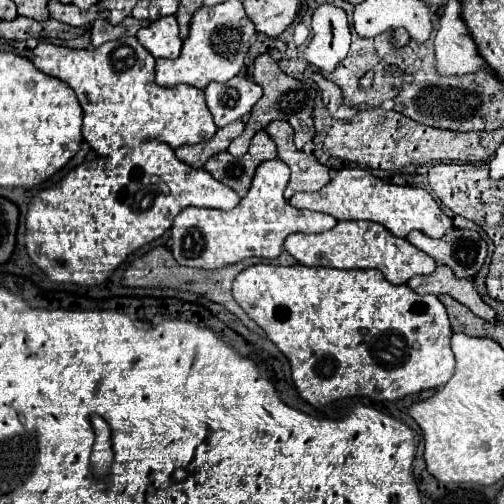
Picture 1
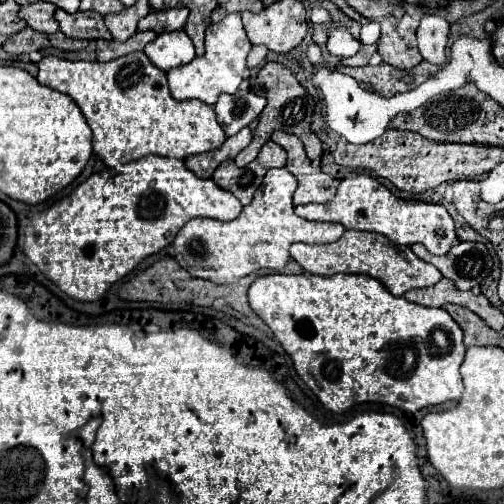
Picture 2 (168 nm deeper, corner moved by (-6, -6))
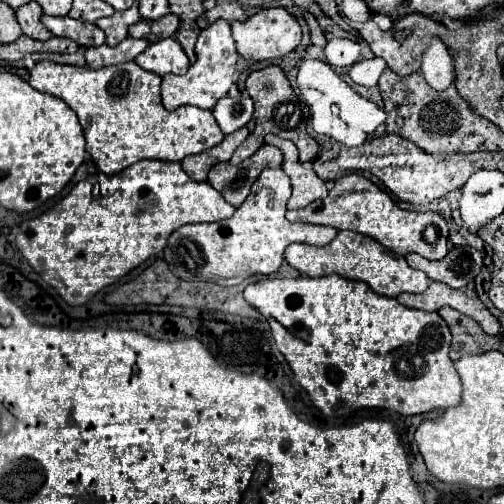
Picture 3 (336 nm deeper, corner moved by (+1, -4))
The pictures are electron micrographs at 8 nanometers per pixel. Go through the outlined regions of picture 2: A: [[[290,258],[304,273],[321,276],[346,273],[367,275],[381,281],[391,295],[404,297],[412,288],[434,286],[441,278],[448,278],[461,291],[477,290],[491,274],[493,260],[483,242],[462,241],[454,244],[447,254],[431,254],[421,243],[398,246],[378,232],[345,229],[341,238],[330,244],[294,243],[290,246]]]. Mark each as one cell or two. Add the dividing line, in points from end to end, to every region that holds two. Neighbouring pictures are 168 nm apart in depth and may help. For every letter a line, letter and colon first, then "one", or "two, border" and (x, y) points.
A: two, border (410, 247), (422, 260), (432, 263), (444, 277)

